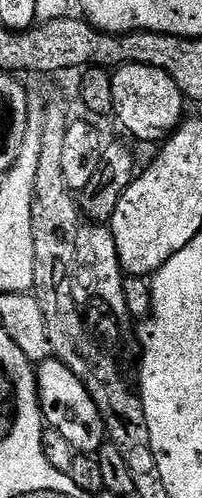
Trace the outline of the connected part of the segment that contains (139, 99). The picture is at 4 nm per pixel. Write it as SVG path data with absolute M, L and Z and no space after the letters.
M123 64L114 69L111 85L113 86L114 119L123 123L123 128L131 136L139 140L156 140L162 142L183 123L185 113L183 91L165 74L165 70L157 70L153 66L140 64Z

